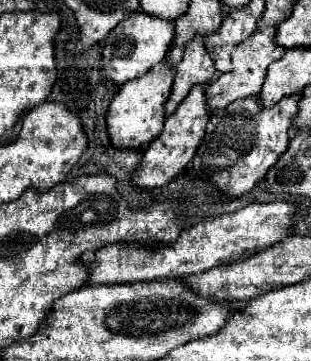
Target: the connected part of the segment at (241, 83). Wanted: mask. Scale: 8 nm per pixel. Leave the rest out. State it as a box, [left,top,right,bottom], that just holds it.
[207,27,285,109]

